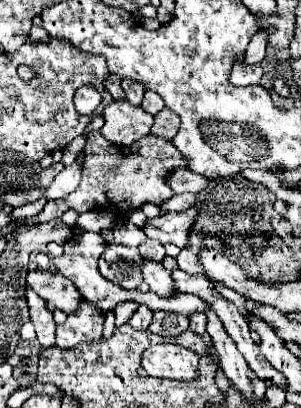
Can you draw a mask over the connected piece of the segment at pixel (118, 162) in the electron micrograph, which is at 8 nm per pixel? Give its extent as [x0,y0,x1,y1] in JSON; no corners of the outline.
[19,131,187,231]

